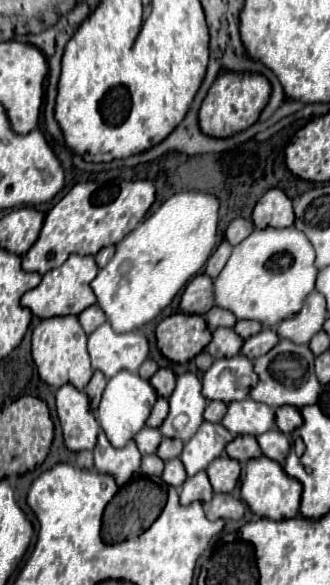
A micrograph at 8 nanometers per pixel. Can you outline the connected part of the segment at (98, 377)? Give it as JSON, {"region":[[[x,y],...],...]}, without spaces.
{"region":[[[97,370],[97,372],[93,374],[93,378],[91,378],[91,382],[89,382],[87,388],[85,388],[85,394],[89,396],[89,406],[91,406],[93,412],[95,412],[97,406],[99,406],[99,400],[101,400],[101,394],[103,394],[105,386],[107,386],[107,378],[103,376],[103,372]]]}

